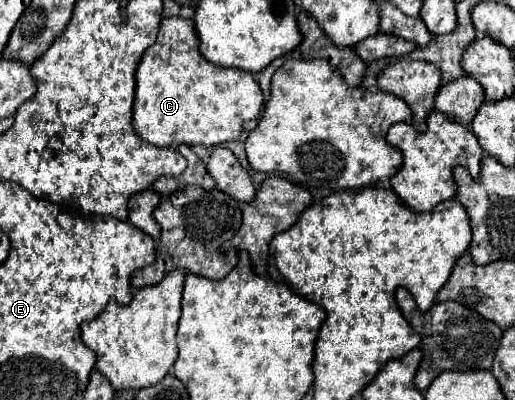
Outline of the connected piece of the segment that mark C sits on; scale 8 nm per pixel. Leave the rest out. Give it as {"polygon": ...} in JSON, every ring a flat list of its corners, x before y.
{"polygon":[[177,16,177,18,163,18,163,20,161,20,159,38,157,38,157,42,155,42,153,46,149,46,149,48,145,50,145,54,143,54,143,58,141,58,139,66,137,66,137,72,135,72,133,128,135,128,135,132,137,132,143,140,147,140,147,142,151,142,151,144,155,144,155,146,165,146,165,148,175,148,177,144,189,144,189,146,203,144,203,146,207,146,207,148,219,146,219,144,225,144,225,142,229,142,229,140,235,140,235,138,241,134,243,124,259,116,261,106,263,106,263,94,261,94,261,88,259,88,259,84,255,82,253,74,243,72,243,70,239,70,239,68,219,68,219,66,207,62,207,60,201,56,201,52,199,52,199,38,197,38,197,34,195,34,195,22,193,22,193,20,185,20,185,18,179,18,179,16]]}

